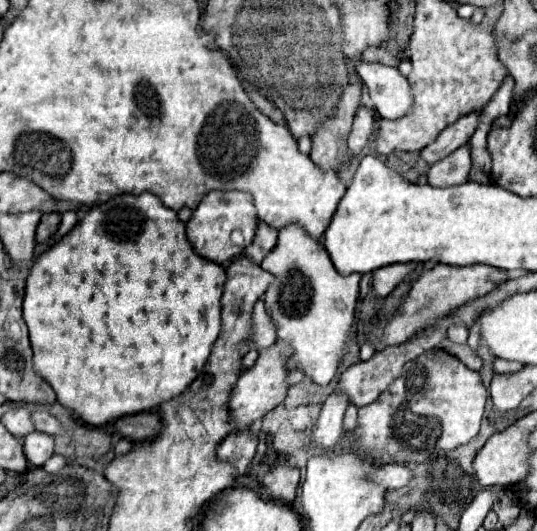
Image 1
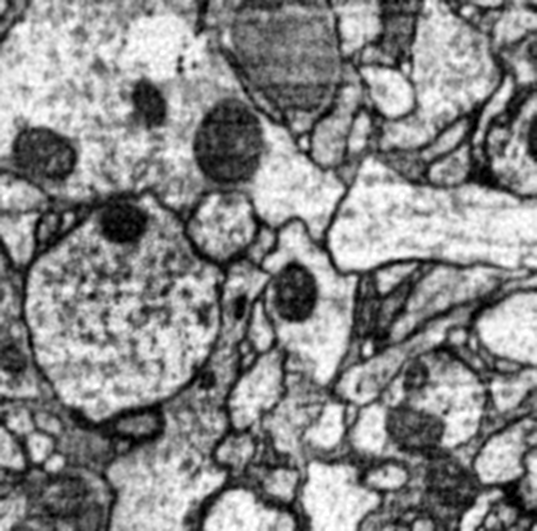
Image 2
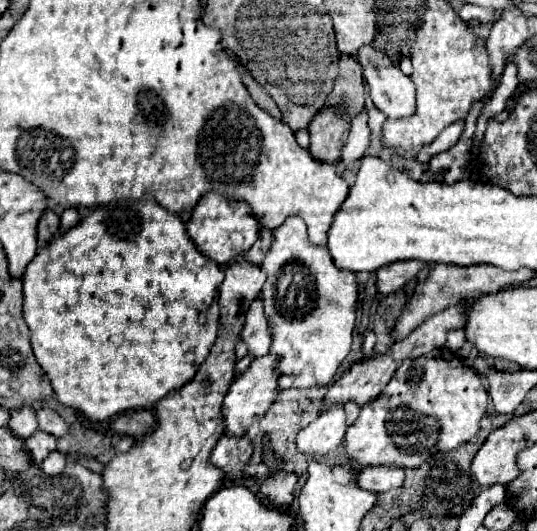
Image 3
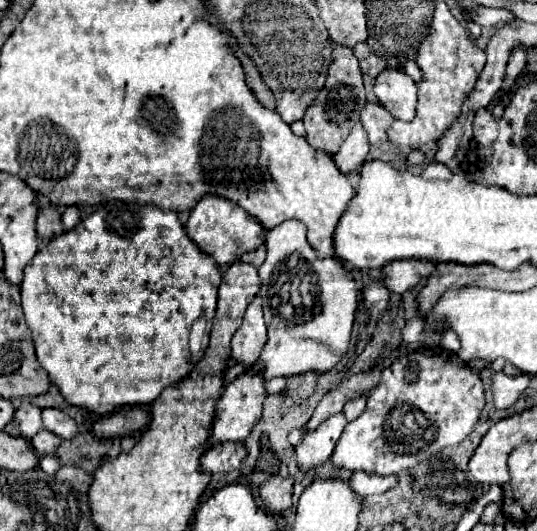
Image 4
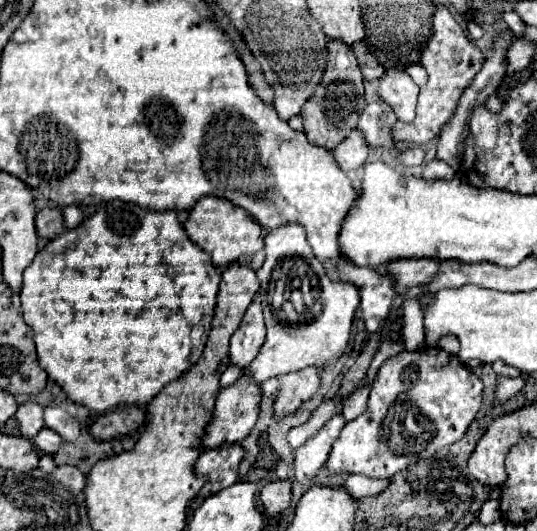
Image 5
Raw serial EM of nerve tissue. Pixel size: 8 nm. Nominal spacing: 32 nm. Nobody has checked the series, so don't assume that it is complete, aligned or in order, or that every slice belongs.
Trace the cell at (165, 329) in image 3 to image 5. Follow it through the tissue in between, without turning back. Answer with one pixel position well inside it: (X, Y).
(111, 305)

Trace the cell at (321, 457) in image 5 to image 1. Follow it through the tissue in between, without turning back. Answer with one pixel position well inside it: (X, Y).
(329, 427)

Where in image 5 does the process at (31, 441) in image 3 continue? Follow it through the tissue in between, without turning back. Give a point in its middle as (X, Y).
(48, 443)

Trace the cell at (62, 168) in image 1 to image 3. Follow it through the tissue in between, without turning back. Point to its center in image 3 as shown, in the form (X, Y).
(111, 87)

